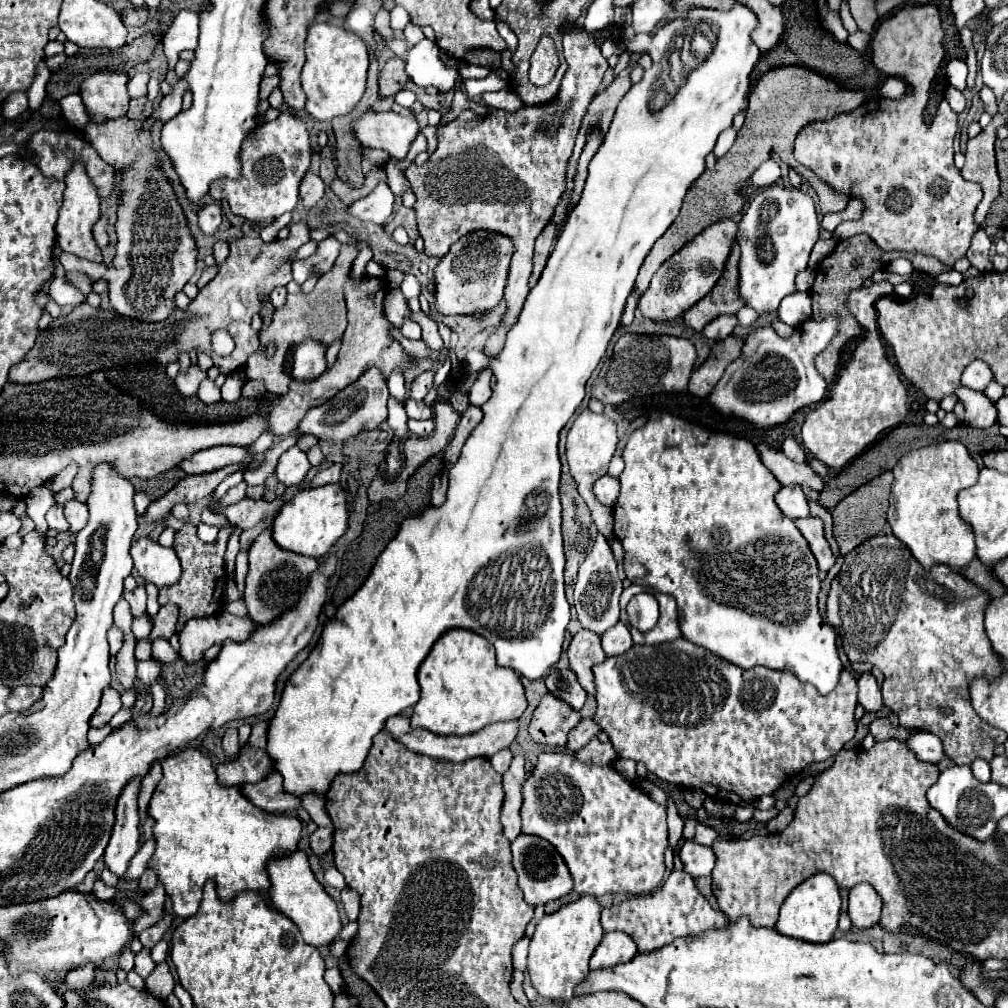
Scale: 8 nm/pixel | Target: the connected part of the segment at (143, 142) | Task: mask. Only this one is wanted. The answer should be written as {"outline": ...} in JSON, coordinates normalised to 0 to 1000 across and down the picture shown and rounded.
{"outline":[[[176,80],[170,94],[164,94],[154,110],[152,118],[132,120],[126,116],[116,116],[108,122],[90,122],[84,126],[84,138],[96,148],[96,152],[110,162],[116,170],[124,168],[120,178],[120,203],[116,217],[116,253],[110,265],[90,261],[86,257],[78,257],[72,253],[61,253],[61,263],[64,271],[80,269],[92,279],[106,277],[108,279],[108,297],[112,307],[128,316],[138,316],[146,320],[164,318],[170,311],[174,311],[174,293],[182,287],[182,283],[193,271],[193,239],[188,233],[182,209],[174,197],[172,186],[166,176],[158,170],[160,152],[152,150],[148,140],[150,122],[160,116],[160,120],[168,120],[180,110],[180,96],[186,90],[184,80]]]}

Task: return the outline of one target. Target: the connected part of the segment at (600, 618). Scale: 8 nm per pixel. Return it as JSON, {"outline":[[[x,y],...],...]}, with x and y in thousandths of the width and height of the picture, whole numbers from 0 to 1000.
{"outline":[[[598,531],[592,533],[586,551],[574,563],[570,576],[570,606],[578,624],[584,624],[592,630],[598,630],[602,624],[614,618],[614,590],[618,586],[616,574],[612,570],[612,559],[608,555],[606,543]]]}

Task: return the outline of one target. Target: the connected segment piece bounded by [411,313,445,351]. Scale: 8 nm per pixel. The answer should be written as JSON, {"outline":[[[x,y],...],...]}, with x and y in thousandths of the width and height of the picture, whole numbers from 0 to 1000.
{"outline":[[[408,311],[408,314],[418,322],[418,326],[420,326],[420,338],[422,338],[428,346],[436,346],[436,348],[441,346],[441,338],[439,338],[439,334],[436,332],[434,322],[432,322],[430,318],[426,318],[422,311],[416,311],[416,313]]]}

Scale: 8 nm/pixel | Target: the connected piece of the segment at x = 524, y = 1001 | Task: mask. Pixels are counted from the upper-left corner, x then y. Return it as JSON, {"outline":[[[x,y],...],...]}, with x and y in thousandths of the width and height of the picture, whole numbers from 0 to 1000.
{"outline":[[[511,961],[509,963],[509,973],[507,973],[507,987],[519,997],[523,999],[525,997],[525,991],[521,989],[521,983],[519,983],[519,963]]]}

